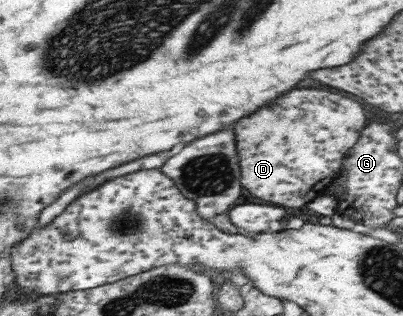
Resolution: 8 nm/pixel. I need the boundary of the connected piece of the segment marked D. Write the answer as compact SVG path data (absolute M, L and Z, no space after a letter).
M293 89L281 95L269 107L261 107L253 115L247 115L233 125L239 167L241 167L241 187L270 205L280 208L301 207L313 197L322 195L327 183L335 179L341 167L342 157L357 141L364 125L363 107L357 101L344 97L337 91Z

